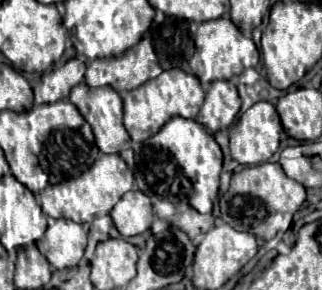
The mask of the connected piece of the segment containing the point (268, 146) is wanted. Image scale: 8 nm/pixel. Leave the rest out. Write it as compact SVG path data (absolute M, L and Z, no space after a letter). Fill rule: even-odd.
M258 101L230 129L232 157L242 165L268 161L280 147L282 123L272 103Z

